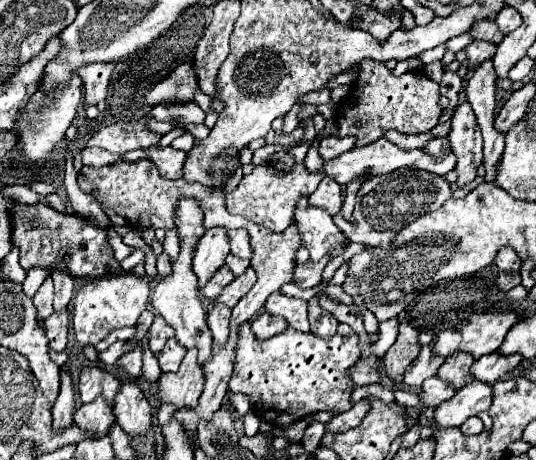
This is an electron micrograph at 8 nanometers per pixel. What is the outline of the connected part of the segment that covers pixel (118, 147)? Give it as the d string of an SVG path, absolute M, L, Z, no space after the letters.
M118 121L116 125L104 127L94 137L88 139L88 147L102 147L110 153L128 153L134 149L150 147L160 141L162 135L156 135L146 129L144 121Z

